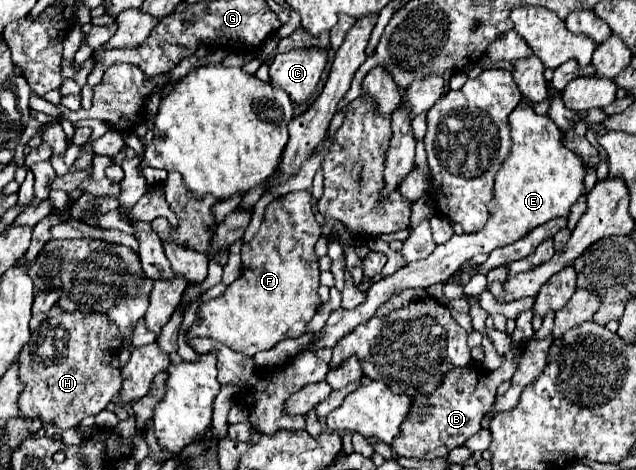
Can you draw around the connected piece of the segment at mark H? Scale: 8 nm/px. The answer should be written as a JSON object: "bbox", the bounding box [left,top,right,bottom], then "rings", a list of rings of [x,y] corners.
{"bbox":[18,314,122,430],"rings":[[[58,314],[56,318],[48,320],[48,332],[42,338],[42,326],[32,332],[28,344],[22,348],[18,364],[20,364],[20,380],[24,384],[24,390],[18,398],[18,408],[22,418],[38,418],[42,424],[54,424],[60,430],[70,430],[76,428],[86,416],[96,416],[102,412],[110,400],[120,392],[122,388],[122,378],[120,378],[120,364],[118,364],[118,354],[120,354],[120,344],[122,336],[114,324],[108,322],[106,314]]]}

